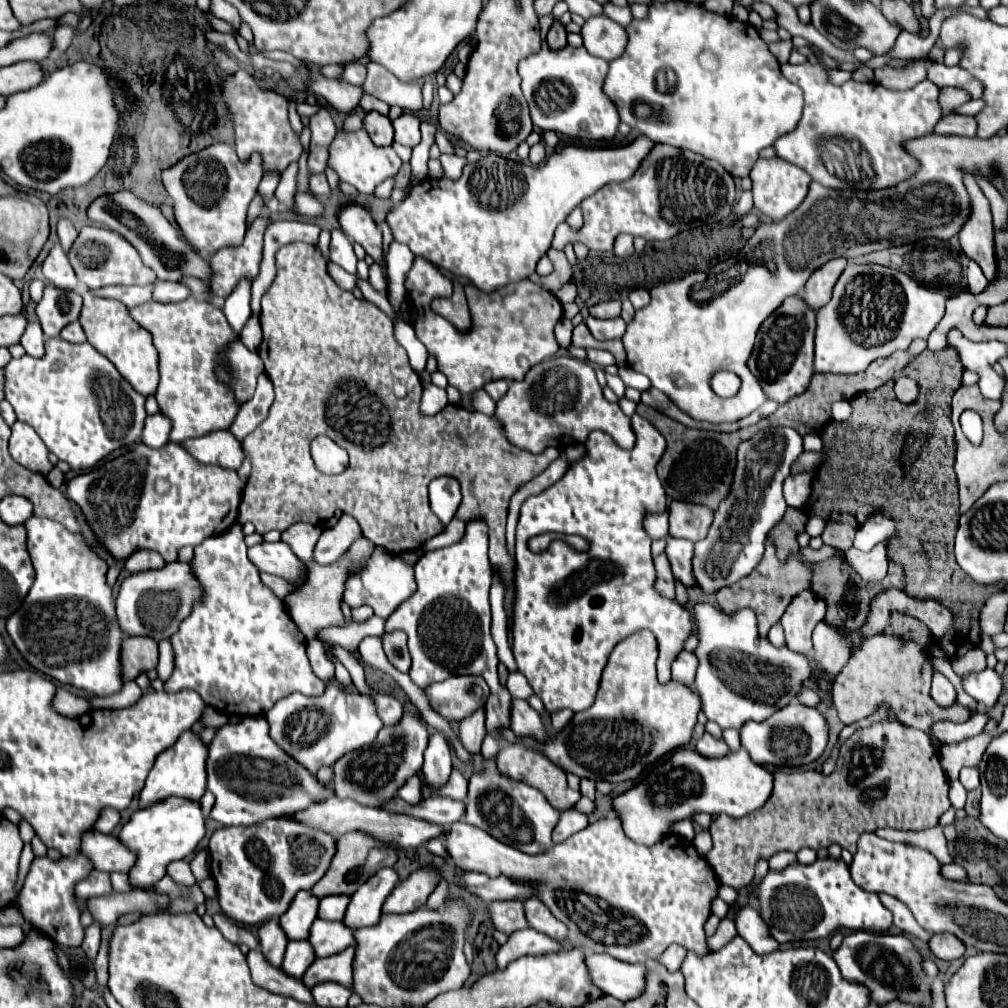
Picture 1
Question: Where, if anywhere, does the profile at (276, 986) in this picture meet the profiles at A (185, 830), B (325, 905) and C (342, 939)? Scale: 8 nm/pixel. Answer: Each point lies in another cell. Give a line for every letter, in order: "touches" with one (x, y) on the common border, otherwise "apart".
A: apart
B: apart
C: apart

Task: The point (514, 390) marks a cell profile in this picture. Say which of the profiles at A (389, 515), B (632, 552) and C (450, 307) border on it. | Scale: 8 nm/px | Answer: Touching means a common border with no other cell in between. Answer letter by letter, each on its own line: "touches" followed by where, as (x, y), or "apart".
A: touches (516, 445)
B: touches (613, 438)
C: apart

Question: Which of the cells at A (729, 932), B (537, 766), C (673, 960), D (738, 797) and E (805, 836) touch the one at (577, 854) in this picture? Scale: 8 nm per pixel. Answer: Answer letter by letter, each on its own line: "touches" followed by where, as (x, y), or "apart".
A: touches (708, 944)
B: apart
C: touches (671, 945)
D: touches (637, 841)
E: touches (712, 870)

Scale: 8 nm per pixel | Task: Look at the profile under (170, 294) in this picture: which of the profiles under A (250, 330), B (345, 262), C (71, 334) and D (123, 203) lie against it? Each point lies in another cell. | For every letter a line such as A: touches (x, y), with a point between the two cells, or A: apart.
A: apart
B: apart
C: apart
D: touches (168, 280)

